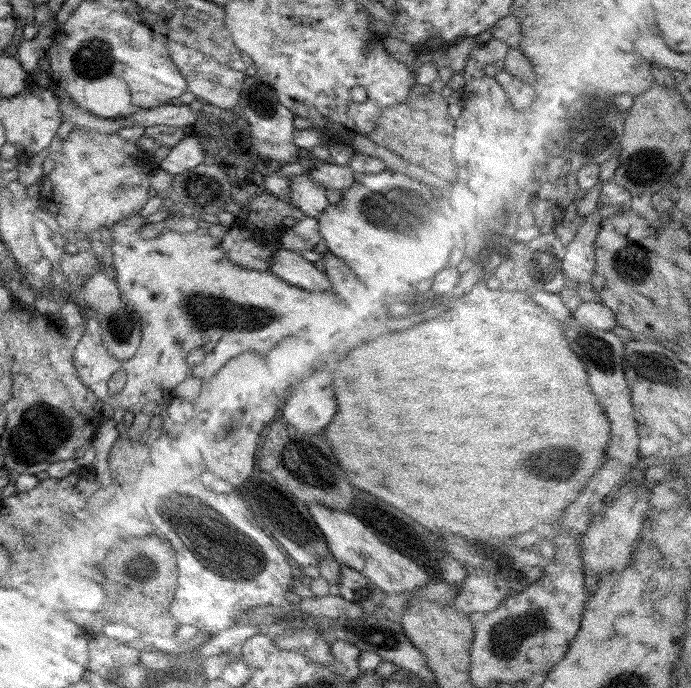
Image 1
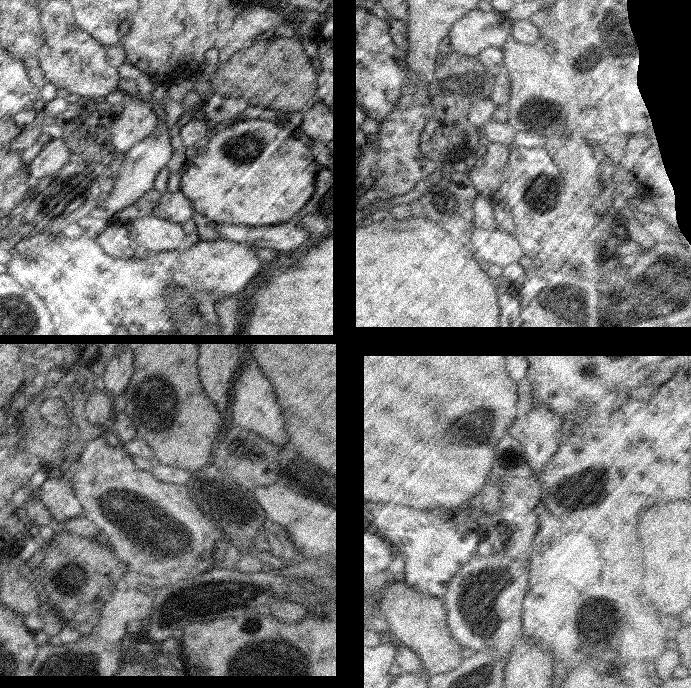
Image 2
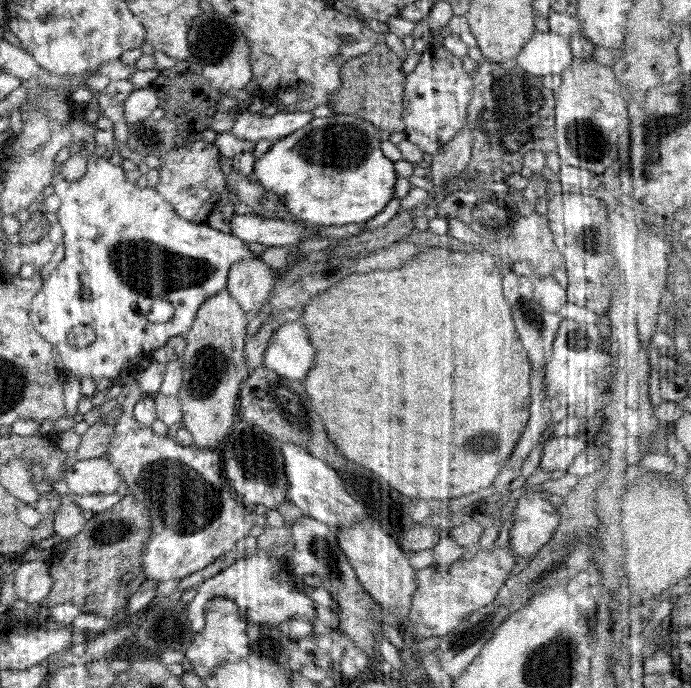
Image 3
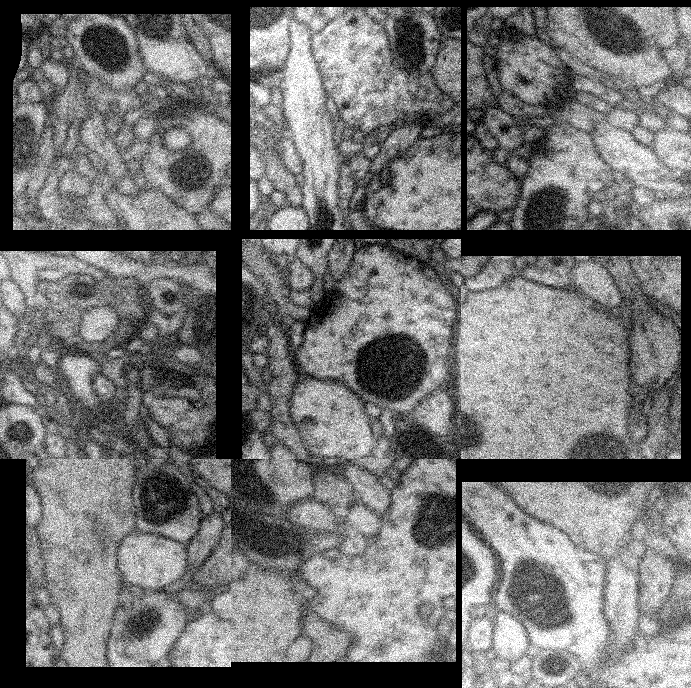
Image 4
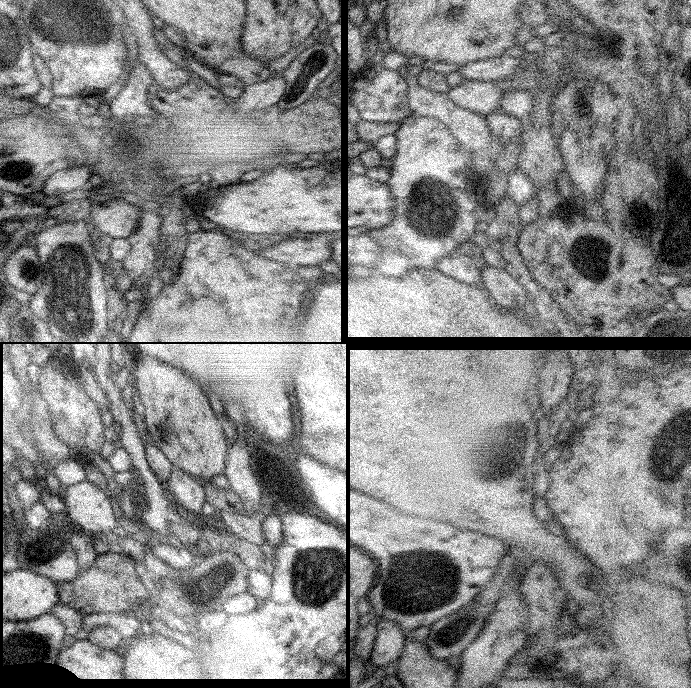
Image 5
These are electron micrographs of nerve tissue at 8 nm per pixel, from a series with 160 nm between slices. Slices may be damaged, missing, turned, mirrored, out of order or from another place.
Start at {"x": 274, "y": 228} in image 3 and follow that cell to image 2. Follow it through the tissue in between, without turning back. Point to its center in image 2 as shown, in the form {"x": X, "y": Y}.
{"x": 155, "y": 234}

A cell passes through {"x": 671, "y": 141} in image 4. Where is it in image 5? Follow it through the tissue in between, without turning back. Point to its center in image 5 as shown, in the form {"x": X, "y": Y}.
{"x": 541, "y": 158}

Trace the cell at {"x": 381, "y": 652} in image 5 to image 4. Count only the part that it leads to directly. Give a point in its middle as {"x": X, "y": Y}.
{"x": 509, "y": 639}

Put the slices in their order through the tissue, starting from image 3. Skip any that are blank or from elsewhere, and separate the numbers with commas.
3, 1, 2, 5, 4

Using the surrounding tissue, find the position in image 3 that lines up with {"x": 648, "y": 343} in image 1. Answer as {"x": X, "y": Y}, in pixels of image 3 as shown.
{"x": 588, "y": 318}

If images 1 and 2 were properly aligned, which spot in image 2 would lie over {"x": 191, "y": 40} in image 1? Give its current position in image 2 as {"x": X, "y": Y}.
{"x": 44, "y": 40}

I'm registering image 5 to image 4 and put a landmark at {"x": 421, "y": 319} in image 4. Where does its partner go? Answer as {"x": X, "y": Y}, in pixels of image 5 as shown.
{"x": 255, "y": 311}

